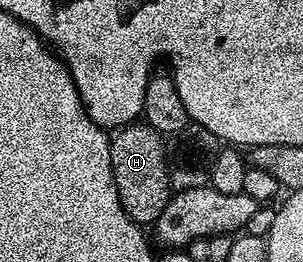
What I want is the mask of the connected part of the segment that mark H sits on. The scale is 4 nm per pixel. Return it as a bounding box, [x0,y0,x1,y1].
[110,120,172,228]

